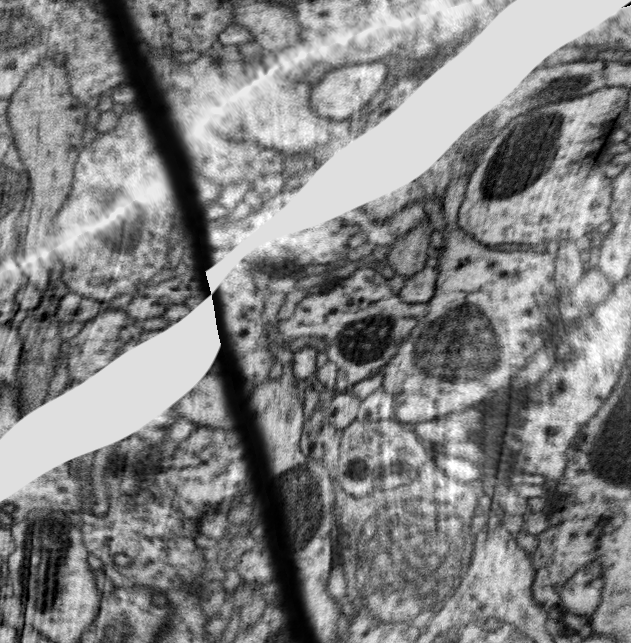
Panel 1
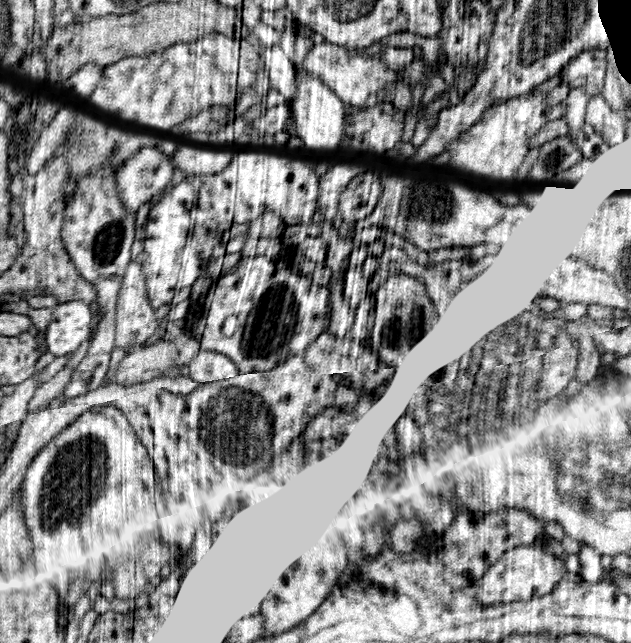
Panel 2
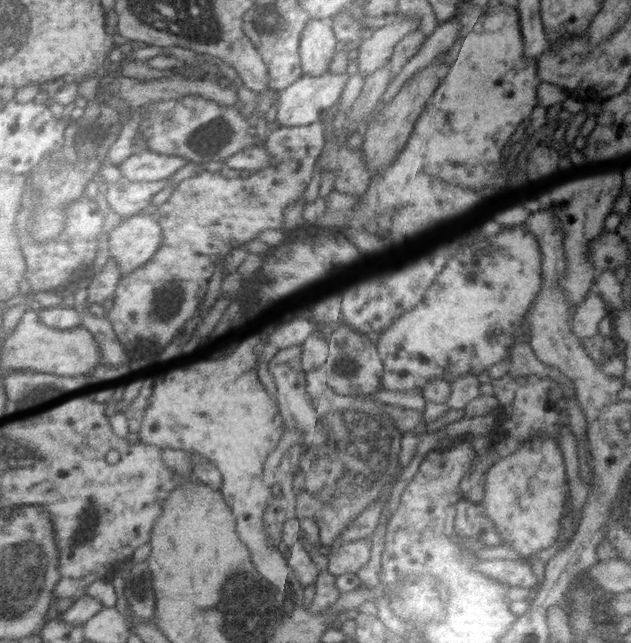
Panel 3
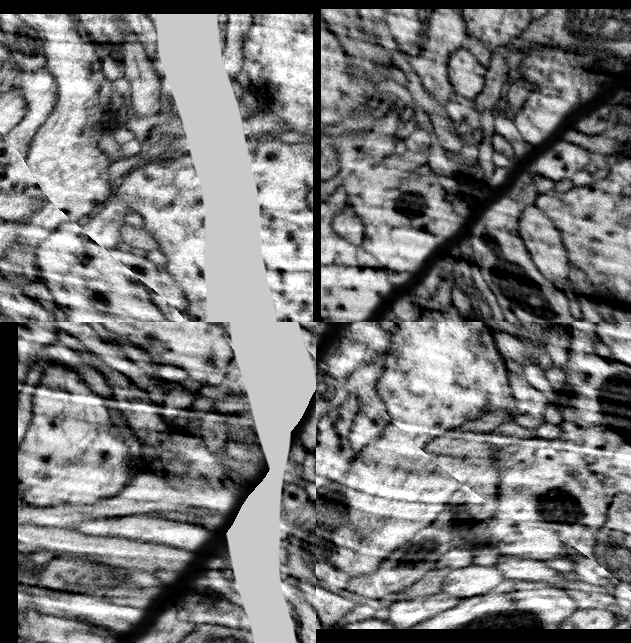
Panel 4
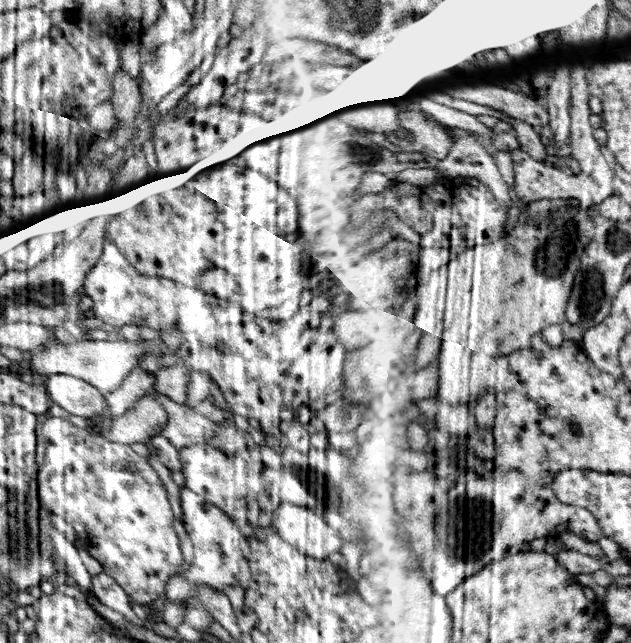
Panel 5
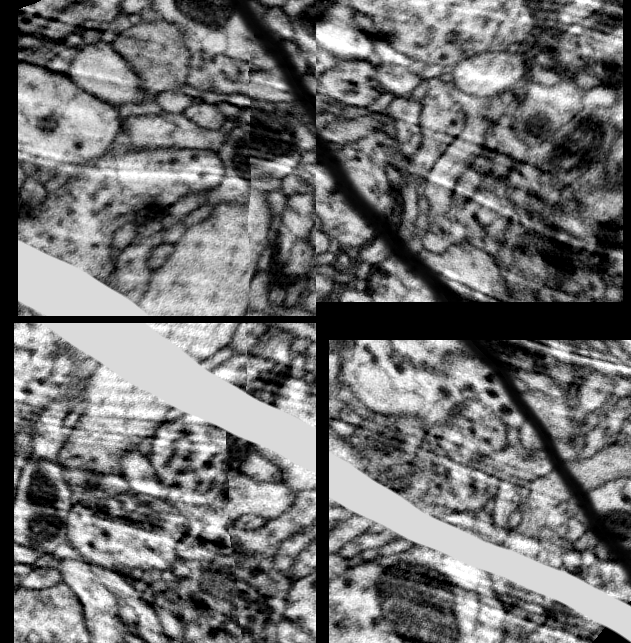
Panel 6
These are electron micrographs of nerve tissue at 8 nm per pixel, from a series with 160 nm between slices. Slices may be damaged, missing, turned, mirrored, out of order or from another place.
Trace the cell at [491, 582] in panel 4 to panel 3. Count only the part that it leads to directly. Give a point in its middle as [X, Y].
[110, 627]

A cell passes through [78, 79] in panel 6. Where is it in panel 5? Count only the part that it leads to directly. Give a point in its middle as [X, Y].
[410, 610]

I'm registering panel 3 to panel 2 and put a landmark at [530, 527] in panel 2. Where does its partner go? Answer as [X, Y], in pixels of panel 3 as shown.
[486, 517]

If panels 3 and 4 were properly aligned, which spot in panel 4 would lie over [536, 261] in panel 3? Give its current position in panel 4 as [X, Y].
[38, 234]

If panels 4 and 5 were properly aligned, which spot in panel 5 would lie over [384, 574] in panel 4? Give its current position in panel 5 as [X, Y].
[596, 279]

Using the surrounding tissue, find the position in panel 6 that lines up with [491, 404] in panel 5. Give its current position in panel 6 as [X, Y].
[172, 267]

